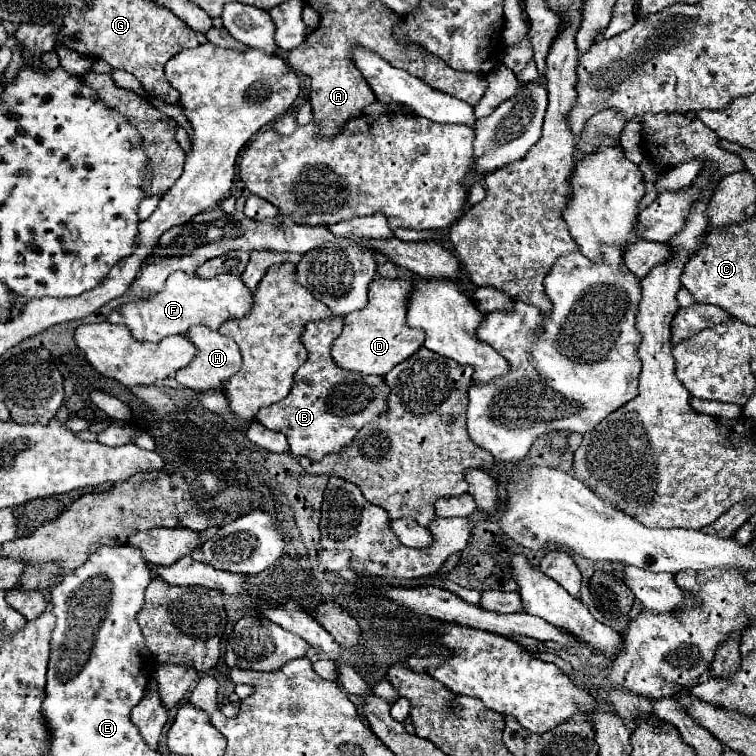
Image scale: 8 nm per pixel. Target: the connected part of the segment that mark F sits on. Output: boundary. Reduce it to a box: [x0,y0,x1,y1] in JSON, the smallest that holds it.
[107,271,253,343]

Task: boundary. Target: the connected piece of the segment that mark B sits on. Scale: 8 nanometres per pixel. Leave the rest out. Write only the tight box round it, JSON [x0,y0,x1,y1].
[257,317,389,461]

